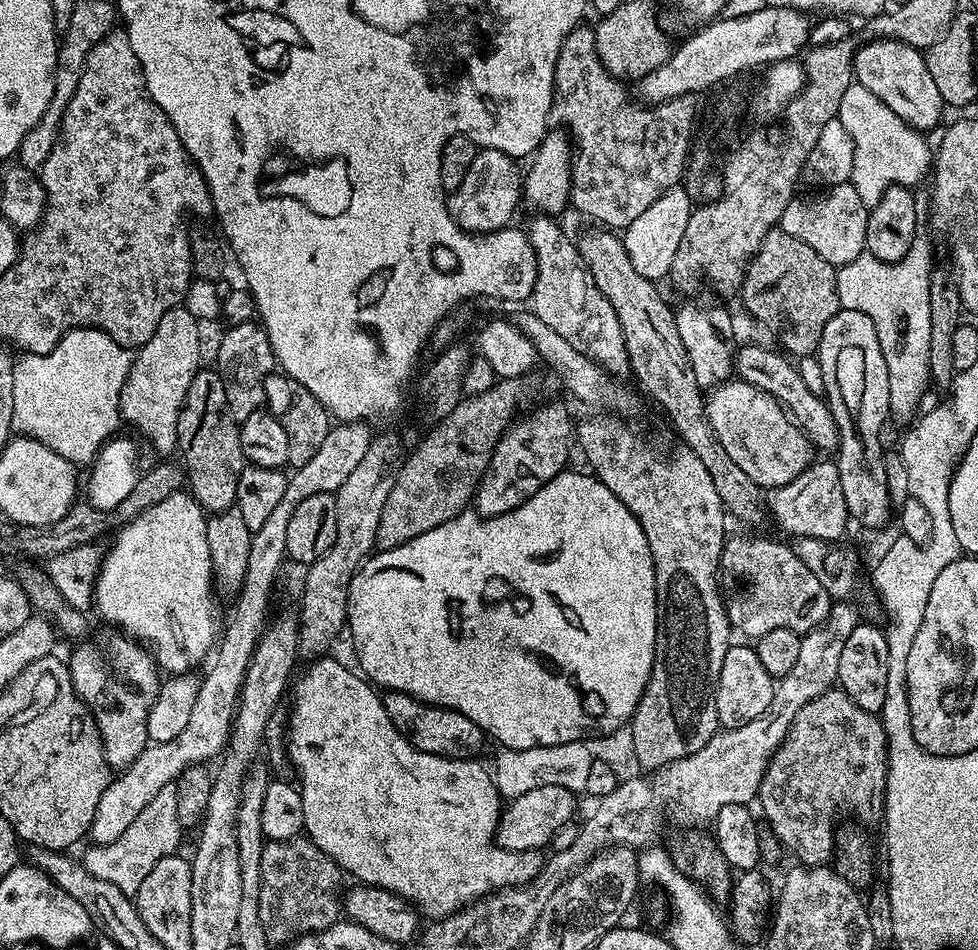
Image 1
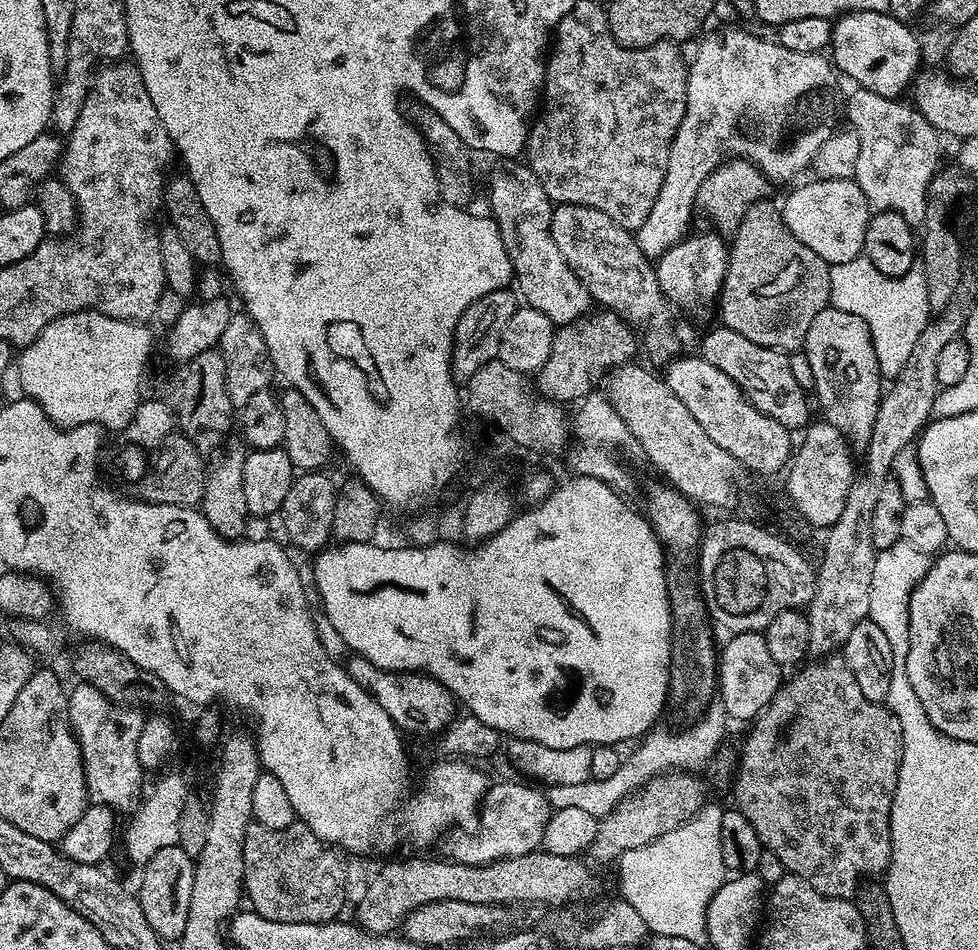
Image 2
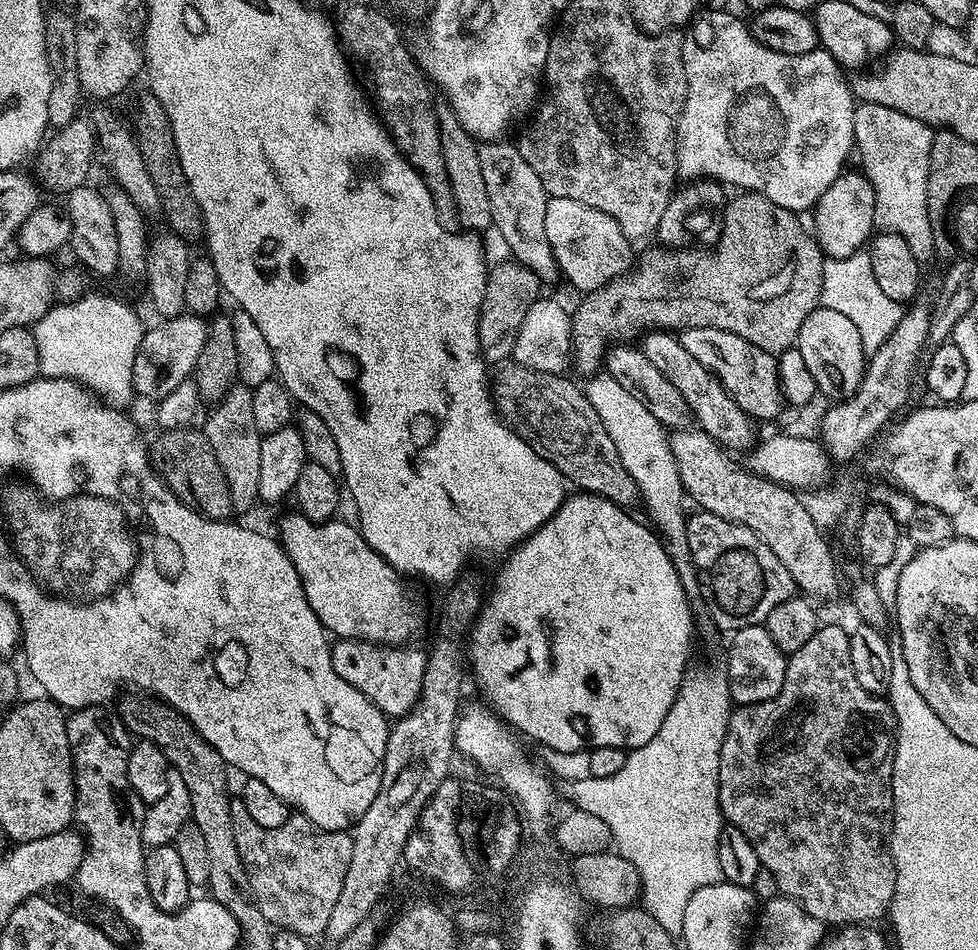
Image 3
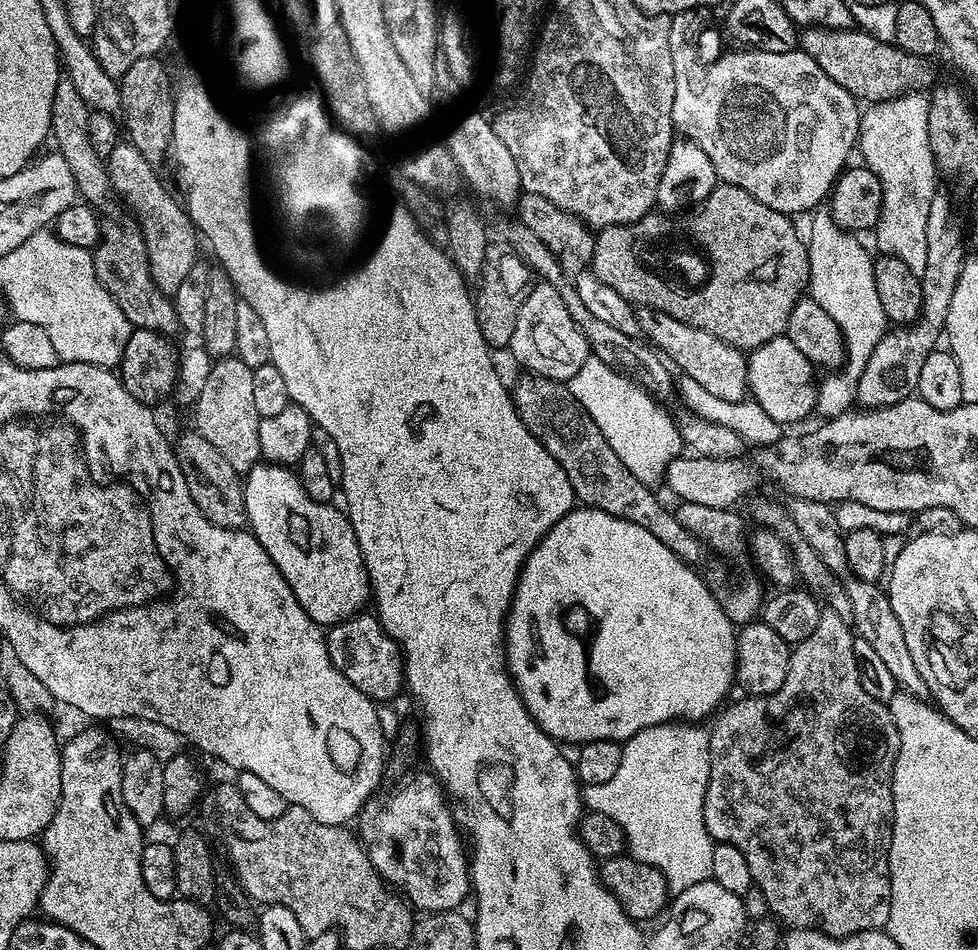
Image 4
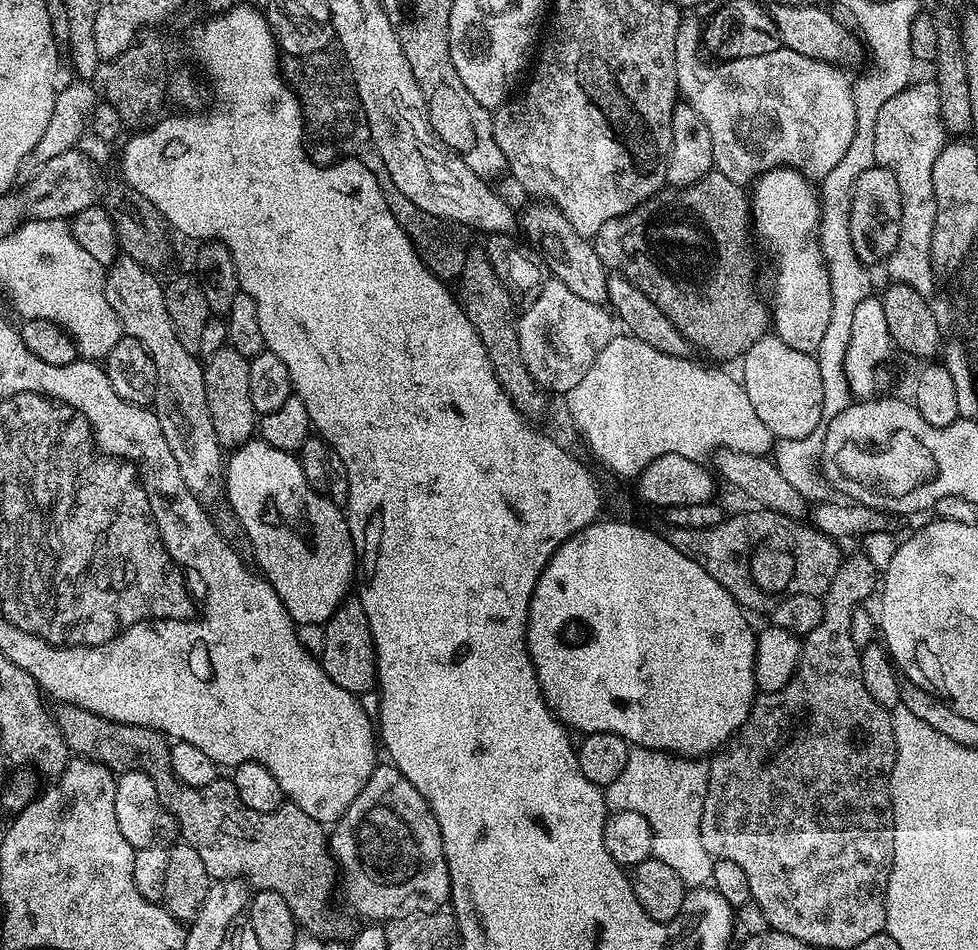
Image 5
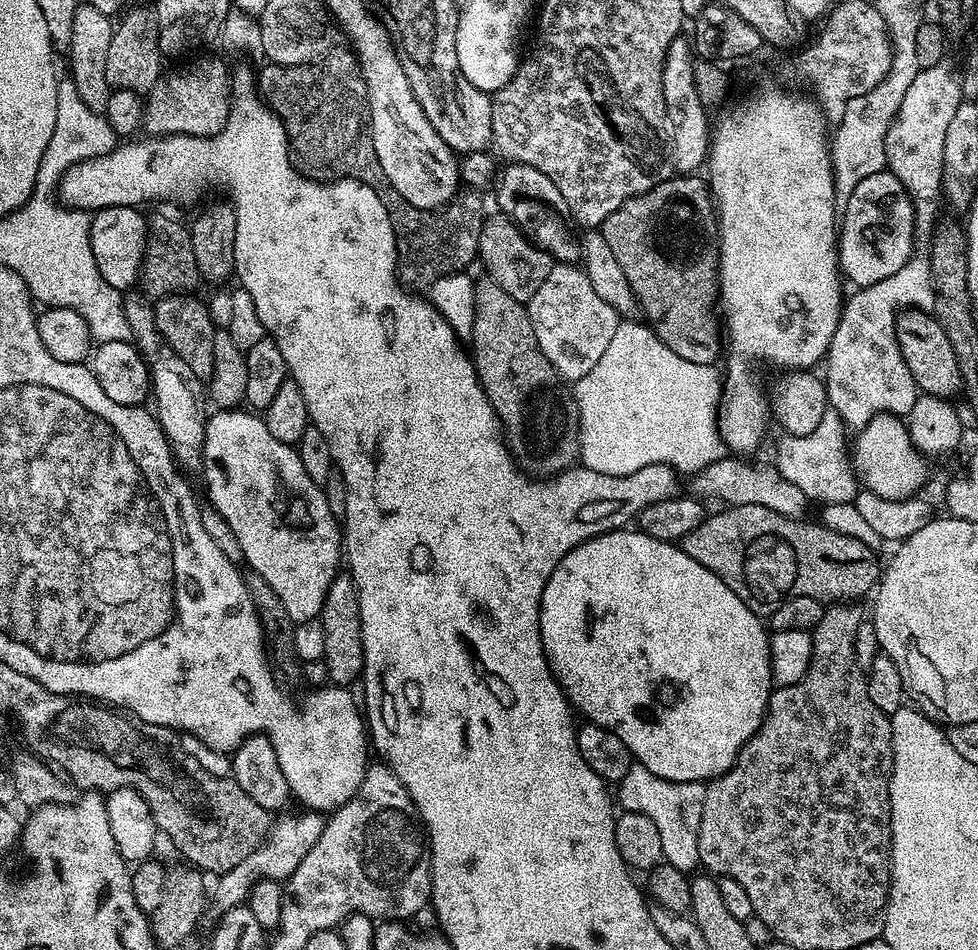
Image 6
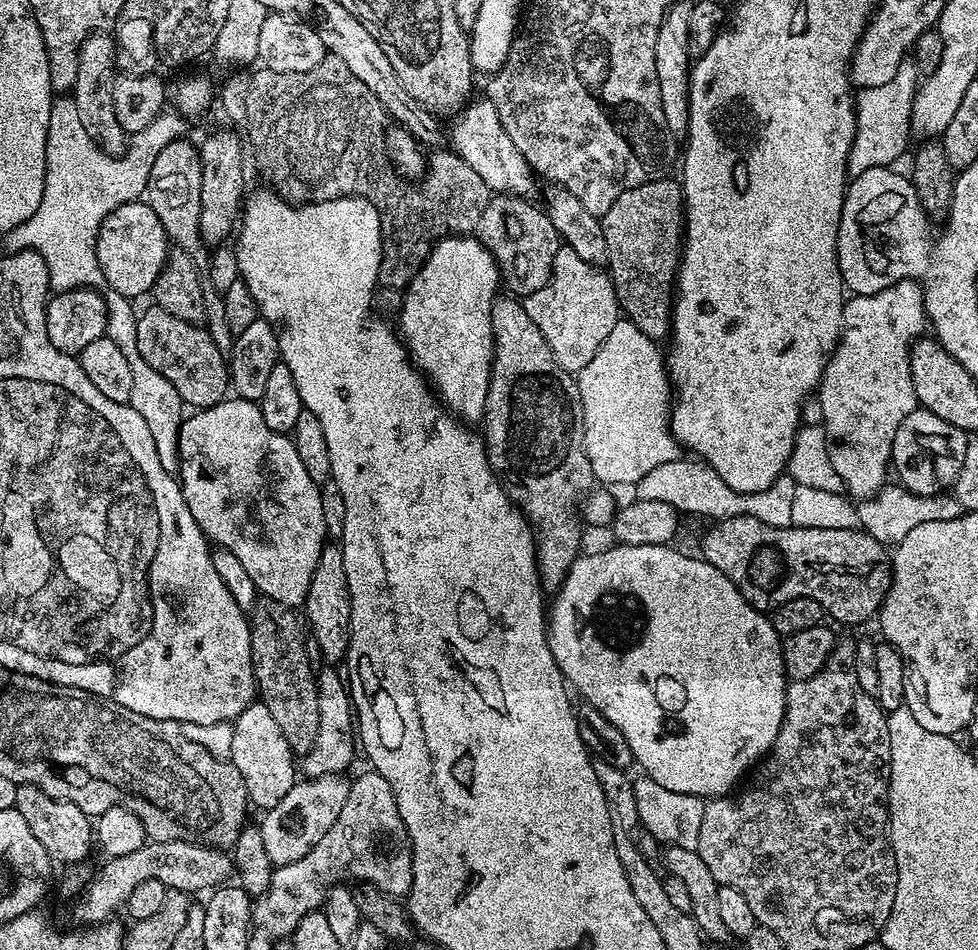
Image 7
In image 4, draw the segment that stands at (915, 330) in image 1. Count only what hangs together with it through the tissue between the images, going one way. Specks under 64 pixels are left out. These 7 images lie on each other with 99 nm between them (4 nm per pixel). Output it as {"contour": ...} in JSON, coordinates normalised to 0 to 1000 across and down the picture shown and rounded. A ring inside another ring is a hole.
{"contour":[[[846,218],[833,220],[830,229],[826,248],[824,244],[826,258],[824,303],[829,316],[836,318],[836,322],[840,322],[840,326],[845,326],[849,335],[853,335],[859,353],[863,355],[861,386],[848,391],[847,397],[844,400],[839,399],[836,404],[837,417],[833,433],[839,435],[839,439],[850,440],[868,433],[875,425],[877,398],[881,398],[881,389],[885,389],[885,381],[890,381],[890,373],[894,373],[894,364],[898,364],[898,360],[904,355],[910,338],[902,326],[898,301],[894,297],[894,269],[879,258],[877,249],[870,248],[865,241],[855,237],[856,228]]]}

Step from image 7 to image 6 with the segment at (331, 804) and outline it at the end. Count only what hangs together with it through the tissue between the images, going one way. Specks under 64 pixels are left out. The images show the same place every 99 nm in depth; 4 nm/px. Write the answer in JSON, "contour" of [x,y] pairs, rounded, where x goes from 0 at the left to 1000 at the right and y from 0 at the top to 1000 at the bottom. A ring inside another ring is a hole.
{"contour":[[[307,853],[304,859],[283,858],[278,873],[274,876],[273,884],[266,889],[266,893],[260,895],[260,899],[247,903],[247,907],[243,907],[239,916],[224,919],[222,926],[225,927],[222,928],[221,936],[218,934],[215,939],[215,947],[218,953],[221,951],[222,961],[228,962],[234,960],[236,956],[246,955],[253,948],[262,927],[267,924],[293,928],[297,920],[305,916],[305,907],[309,907],[309,903],[317,899],[317,891],[325,886],[332,866],[332,860],[320,853]]]}

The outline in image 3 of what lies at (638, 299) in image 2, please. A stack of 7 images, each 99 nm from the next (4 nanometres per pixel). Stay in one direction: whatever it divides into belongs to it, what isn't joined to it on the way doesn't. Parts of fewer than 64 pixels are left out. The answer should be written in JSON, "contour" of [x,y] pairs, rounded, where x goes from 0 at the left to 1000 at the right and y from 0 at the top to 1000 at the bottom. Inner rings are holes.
{"contour":[[[561,207],[555,241],[567,269],[572,287],[578,291],[589,304],[595,305],[594,308],[600,309],[606,307],[607,304],[613,304],[616,300],[622,299],[626,294],[639,289],[647,279],[648,269],[644,267],[646,255],[642,248],[636,246],[632,234],[628,233],[628,229],[620,225],[619,222],[609,221],[599,217],[598,214],[590,213],[585,208]]]}

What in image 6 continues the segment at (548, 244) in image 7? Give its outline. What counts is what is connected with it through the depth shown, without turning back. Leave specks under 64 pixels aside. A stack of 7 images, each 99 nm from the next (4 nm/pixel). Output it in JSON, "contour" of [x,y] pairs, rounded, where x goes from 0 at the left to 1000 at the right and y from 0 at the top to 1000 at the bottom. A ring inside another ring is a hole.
{"contour":[[[514,225],[500,226],[493,238],[493,246],[489,251],[491,267],[490,277],[495,277],[498,294],[509,297],[521,314],[530,314],[537,318],[544,315],[550,301],[558,297],[558,288],[562,288],[566,274],[555,261],[549,260],[538,244],[522,229]]]}

